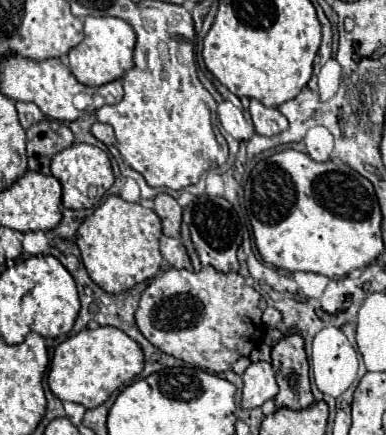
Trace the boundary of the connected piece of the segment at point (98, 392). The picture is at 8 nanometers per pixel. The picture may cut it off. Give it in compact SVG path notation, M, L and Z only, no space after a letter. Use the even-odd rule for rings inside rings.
M117 327L83 329L63 341L53 355L49 369L49 387L61 401L81 403L87 409L99 407L111 393L129 385L143 371L143 351L137 341Z

